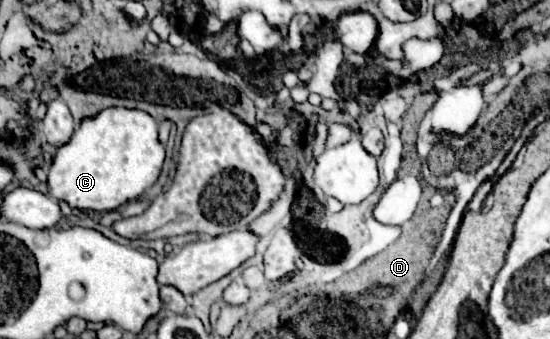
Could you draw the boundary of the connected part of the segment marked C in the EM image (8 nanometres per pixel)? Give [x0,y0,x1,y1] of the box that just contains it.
[49,108,165,212]

